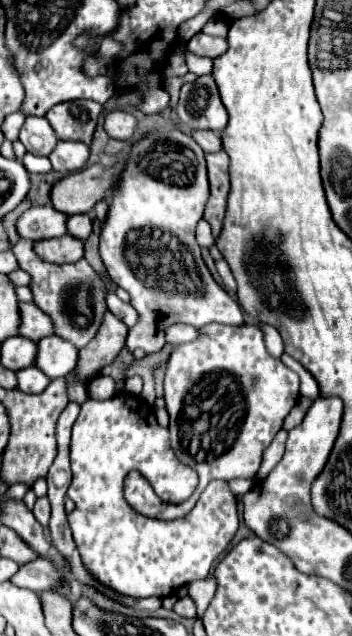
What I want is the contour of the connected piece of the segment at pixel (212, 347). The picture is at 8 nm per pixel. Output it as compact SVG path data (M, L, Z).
M208 324L202 330L202 336L194 342L180 344L168 358L166 378L164 378L164 398L166 410L170 414L170 444L176 458L188 466L192 466L198 476L200 484L198 490L182 504L168 504L162 502L148 480L140 472L130 472L124 480L124 498L126 502L138 512L148 518L158 520L176 520L186 516L198 502L202 490L208 486L210 480L234 480L234 478L252 478L260 464L262 454L270 446L276 432L282 428L286 414L298 402L298 374L288 370L278 358L272 358L264 346L264 332L258 324L244 324L244 326L222 326L222 324Z

